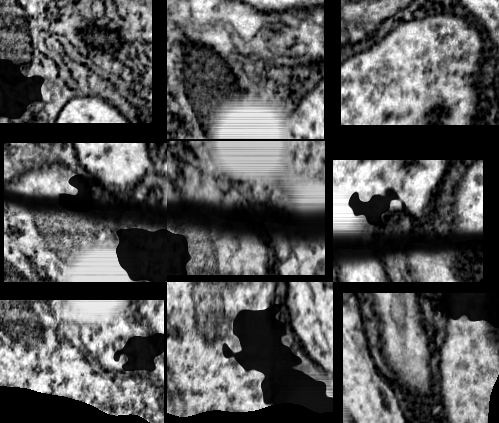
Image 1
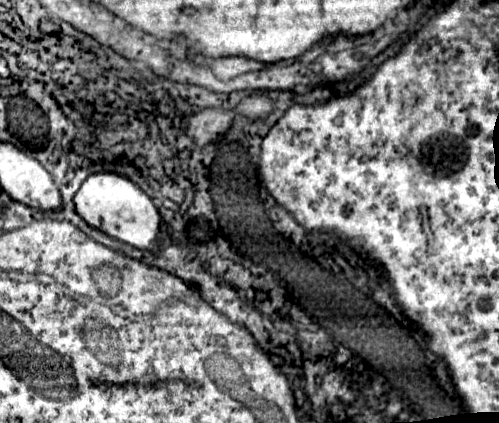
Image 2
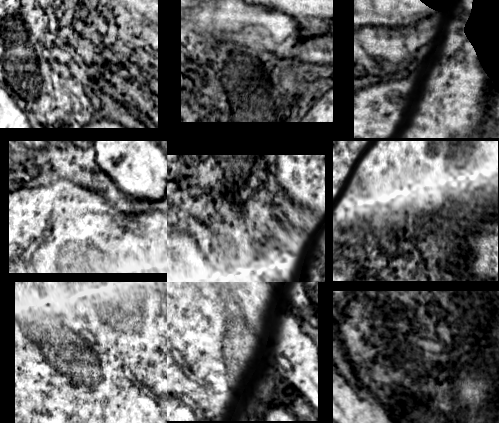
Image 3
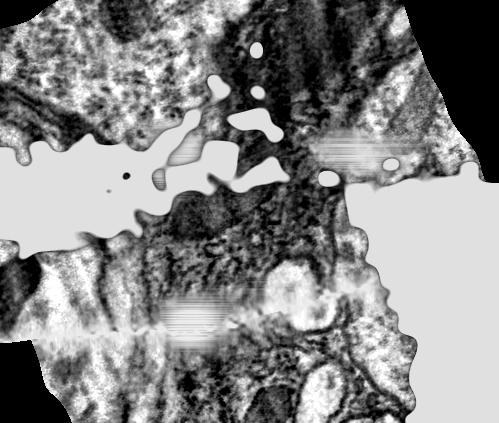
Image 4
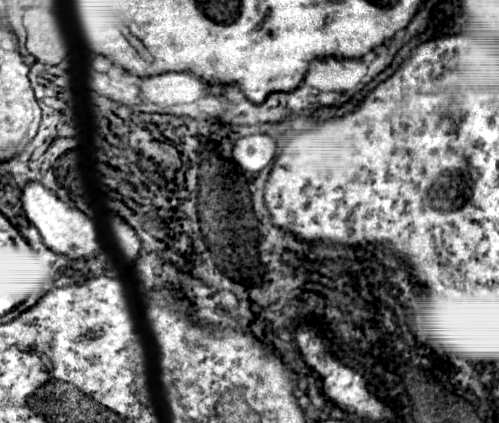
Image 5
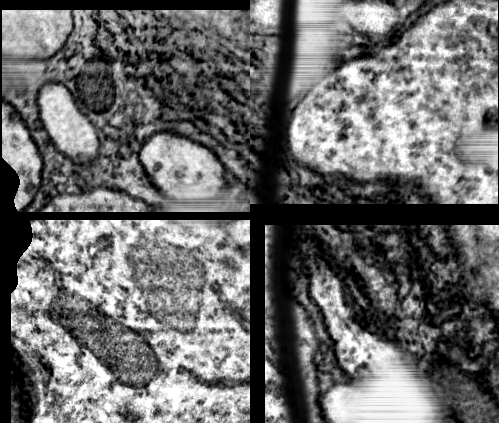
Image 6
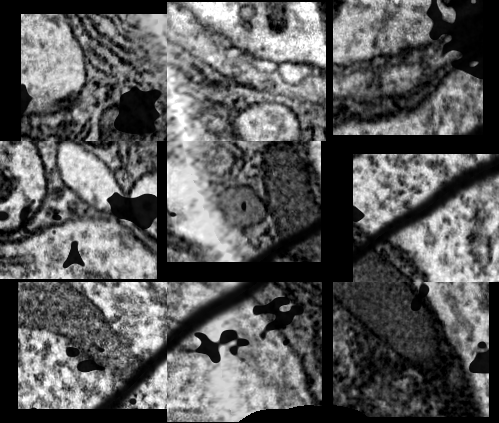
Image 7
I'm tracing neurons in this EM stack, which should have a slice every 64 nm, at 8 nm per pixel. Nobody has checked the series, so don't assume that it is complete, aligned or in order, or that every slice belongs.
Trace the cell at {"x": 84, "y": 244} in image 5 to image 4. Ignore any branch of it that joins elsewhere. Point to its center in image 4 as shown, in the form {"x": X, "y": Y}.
{"x": 320, "y": 395}

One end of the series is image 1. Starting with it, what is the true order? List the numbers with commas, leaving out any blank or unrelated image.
1, 3, 6, 5, 4, 2, 7

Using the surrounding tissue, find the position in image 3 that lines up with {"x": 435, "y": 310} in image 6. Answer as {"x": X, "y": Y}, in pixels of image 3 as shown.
{"x": 382, "y": 319}

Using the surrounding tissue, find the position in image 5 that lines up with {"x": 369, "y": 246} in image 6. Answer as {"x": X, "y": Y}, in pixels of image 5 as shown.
{"x": 346, "y": 277}

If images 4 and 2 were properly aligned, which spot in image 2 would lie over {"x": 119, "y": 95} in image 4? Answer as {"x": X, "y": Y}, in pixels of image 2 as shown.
{"x": 370, "y": 119}

